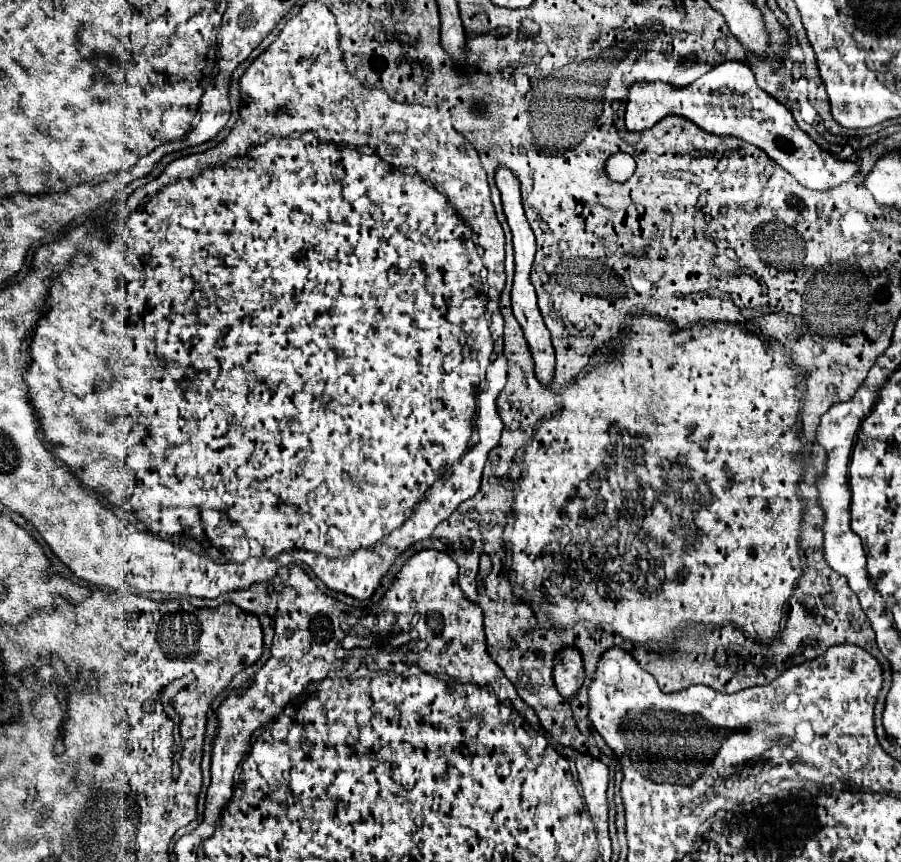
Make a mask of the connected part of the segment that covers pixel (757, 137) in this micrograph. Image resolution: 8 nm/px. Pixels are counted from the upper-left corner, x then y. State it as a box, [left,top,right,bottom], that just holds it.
[628,62,858,192]

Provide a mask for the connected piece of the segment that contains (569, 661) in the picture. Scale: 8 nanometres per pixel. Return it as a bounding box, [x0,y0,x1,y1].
[554,646,584,698]

